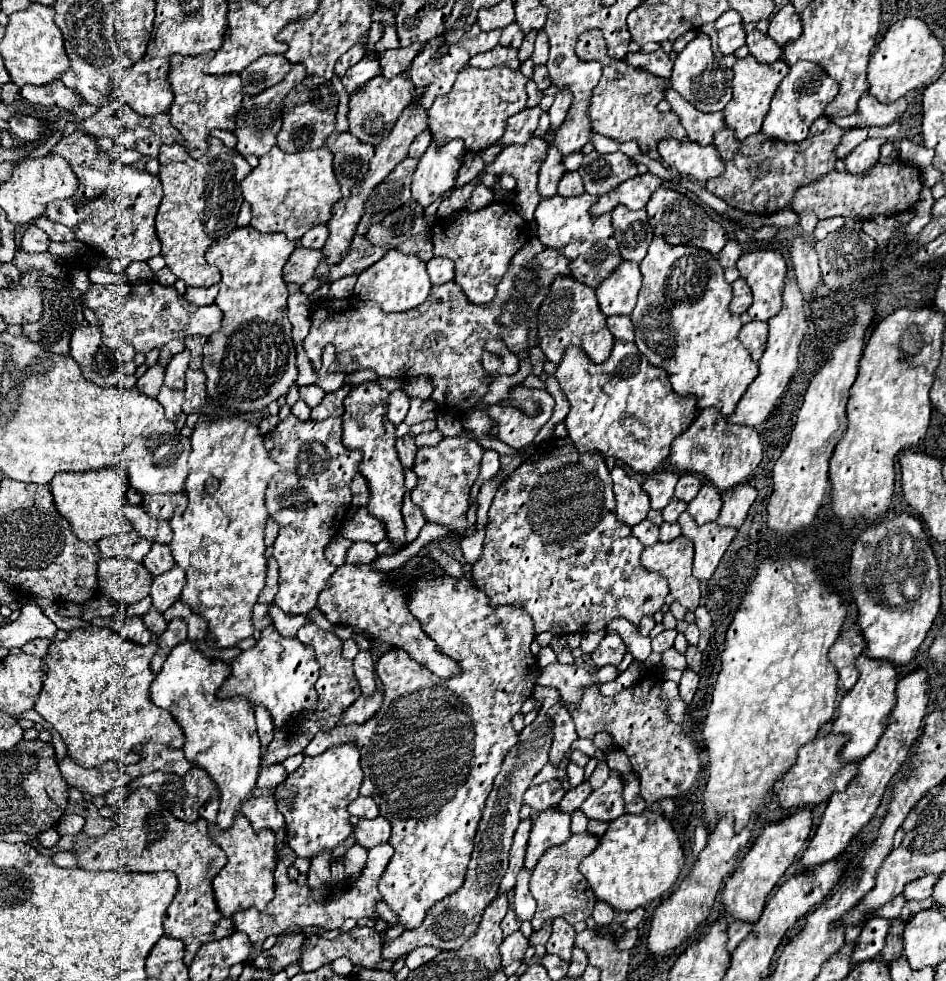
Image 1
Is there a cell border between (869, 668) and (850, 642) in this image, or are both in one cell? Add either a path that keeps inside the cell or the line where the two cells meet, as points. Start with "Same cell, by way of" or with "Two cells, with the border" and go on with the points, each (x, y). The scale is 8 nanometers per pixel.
Two cells, with the border (846, 692), (852, 689), (858, 682), (859, 673), (855, 662), (864, 653)

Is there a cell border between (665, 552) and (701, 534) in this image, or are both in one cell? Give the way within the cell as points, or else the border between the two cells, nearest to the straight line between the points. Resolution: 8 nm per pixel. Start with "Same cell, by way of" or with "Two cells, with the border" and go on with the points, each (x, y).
Two cells, with the border (682, 536), (688, 537), (688, 539), (691, 539), (692, 543), (694, 544), (693, 576), (696, 577), (696, 579), (699, 579), (701, 582)

